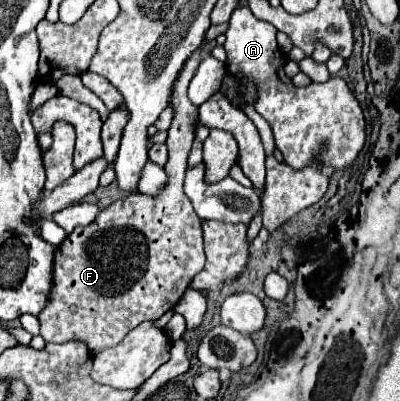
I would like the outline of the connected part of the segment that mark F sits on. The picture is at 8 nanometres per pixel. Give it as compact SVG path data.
M190 57L184 65L180 77L176 79L174 93L170 105L174 107L174 119L168 131L168 163L164 171L168 175L166 187L156 195L132 193L120 201L114 201L110 207L102 209L94 223L86 227L76 227L64 243L56 247L54 253L54 273L52 273L52 289L44 311L40 311L40 335L46 343L66 343L72 339L82 339L90 353L96 355L106 347L118 345L128 331L138 327L142 321L156 321L166 311L174 309L178 299L188 289L192 277L204 267L204 247L202 247L202 219L194 213L192 203L182 191L186 159L190 153L190 145L194 141L194 115L198 115L198 107L194 107L188 99L188 84L194 76L200 59Z

